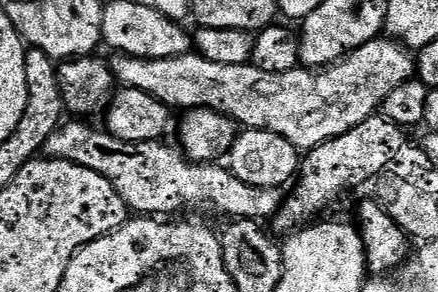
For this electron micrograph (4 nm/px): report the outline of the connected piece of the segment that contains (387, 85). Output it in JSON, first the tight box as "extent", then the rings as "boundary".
{"extent":[112,37,416,149],"boundary":[[[379,37],[373,39],[368,45],[364,45],[360,50],[355,51],[353,55],[346,56],[341,63],[319,70],[315,73],[310,69],[299,69],[296,71],[289,71],[288,73],[264,73],[264,69],[260,69],[257,65],[251,65],[245,63],[244,65],[220,65],[216,61],[208,61],[202,55],[197,53],[191,53],[188,55],[178,55],[175,59],[137,59],[131,55],[118,55],[115,58],[115,62],[112,63],[113,72],[117,82],[125,85],[127,88],[134,88],[137,91],[143,91],[148,93],[152,97],[156,97],[164,105],[168,105],[172,109],[193,109],[196,107],[209,107],[212,111],[219,111],[221,115],[227,115],[230,119],[234,120],[235,123],[241,125],[246,129],[253,129],[256,131],[267,131],[272,134],[279,134],[280,137],[286,138],[295,147],[299,149],[313,149],[324,145],[356,129],[364,121],[368,121],[373,115],[381,112],[382,106],[384,105],[386,98],[394,89],[400,85],[404,85],[408,80],[415,78],[416,75],[416,59],[413,54],[403,44],[395,41],[390,37]]]}

